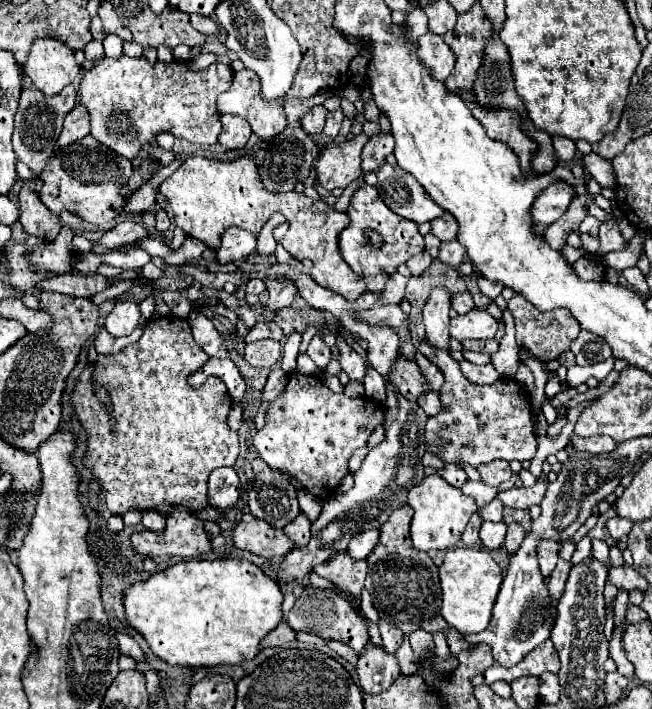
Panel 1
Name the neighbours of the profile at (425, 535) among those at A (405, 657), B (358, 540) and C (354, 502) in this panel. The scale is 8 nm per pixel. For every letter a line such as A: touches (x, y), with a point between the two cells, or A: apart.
A: apart
B: apart
C: touches (412, 487)

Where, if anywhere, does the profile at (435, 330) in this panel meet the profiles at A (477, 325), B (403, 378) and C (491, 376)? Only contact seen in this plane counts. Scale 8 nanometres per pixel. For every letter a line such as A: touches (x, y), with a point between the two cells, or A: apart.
A: touches (449, 328)
B: apart
C: apart

